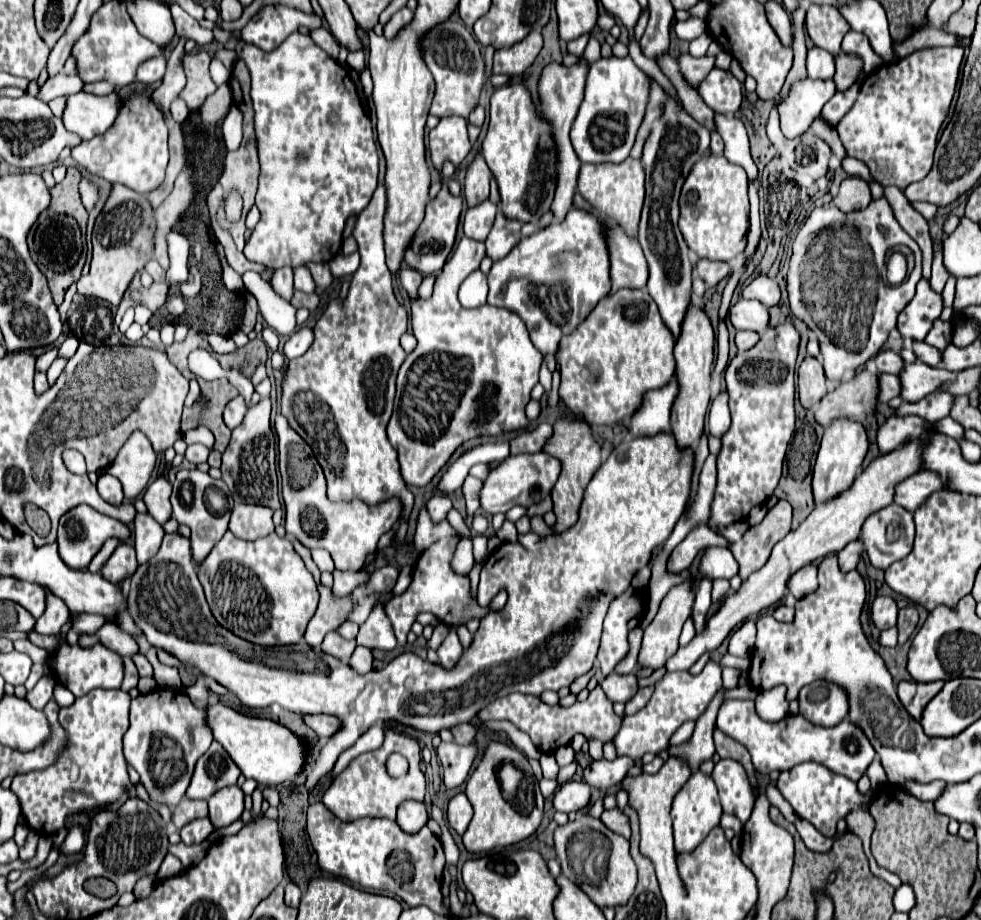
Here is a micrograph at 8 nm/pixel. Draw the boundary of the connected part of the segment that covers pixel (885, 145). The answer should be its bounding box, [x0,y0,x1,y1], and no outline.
[837,48,963,190]

